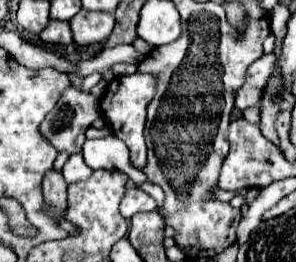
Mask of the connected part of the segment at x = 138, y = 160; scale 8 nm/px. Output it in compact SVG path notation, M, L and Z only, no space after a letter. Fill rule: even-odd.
M136 72L132 76L118 76L108 86L104 96L100 98L100 110L112 128L112 132L124 140L130 151L130 162L134 168L142 170L147 163L147 145L144 142L144 122L146 122L146 108L156 94L156 78L152 74Z

